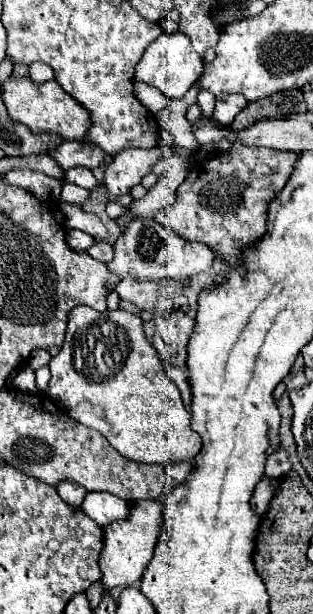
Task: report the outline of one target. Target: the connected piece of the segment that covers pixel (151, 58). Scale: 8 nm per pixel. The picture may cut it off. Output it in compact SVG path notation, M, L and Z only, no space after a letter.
M162 32L142 54L140 62L136 64L136 80L156 86L168 100L176 100L182 98L186 94L186 90L200 78L204 70L204 62L202 58L194 52L190 38L182 32L174 32L174 34L166 34Z

